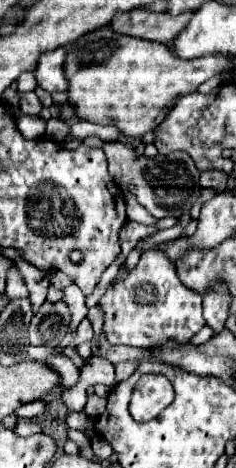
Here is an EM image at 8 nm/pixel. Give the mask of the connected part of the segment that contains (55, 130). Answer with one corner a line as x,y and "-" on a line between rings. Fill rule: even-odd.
50,118
46,124
45,134
50,139
61,143
68,136
69,129
70,126
66,122
58,118

